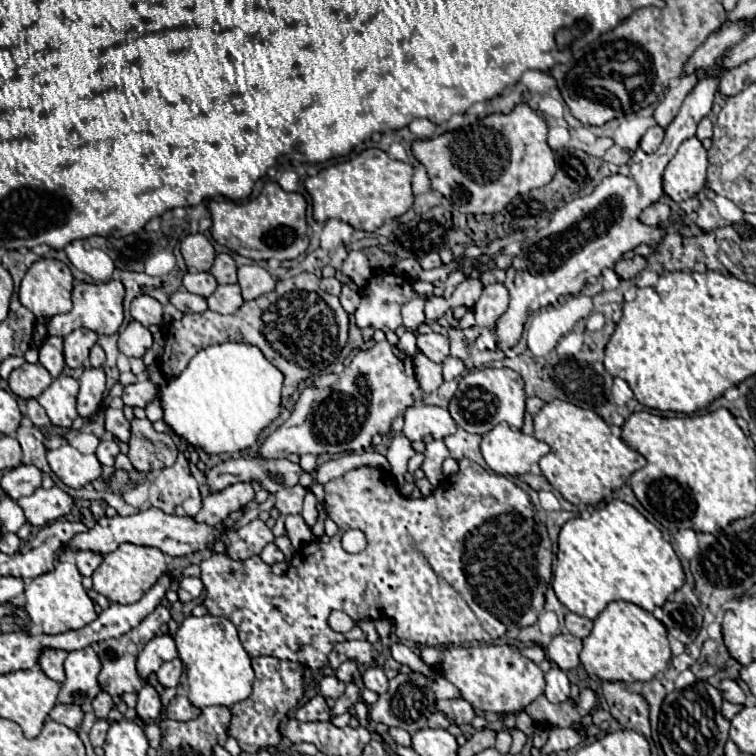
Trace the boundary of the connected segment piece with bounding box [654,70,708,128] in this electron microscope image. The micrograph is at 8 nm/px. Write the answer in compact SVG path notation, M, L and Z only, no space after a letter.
M696 70L696 74L686 74L686 76L682 76L682 78L678 80L676 86L668 88L668 92L664 94L664 100L658 104L658 108L656 108L656 112L654 112L654 120L656 120L662 128L666 128L666 126L674 120L674 116L678 114L678 110L680 110L684 98L690 94L690 90L696 86L696 82L698 82L704 74L708 74L708 70Z

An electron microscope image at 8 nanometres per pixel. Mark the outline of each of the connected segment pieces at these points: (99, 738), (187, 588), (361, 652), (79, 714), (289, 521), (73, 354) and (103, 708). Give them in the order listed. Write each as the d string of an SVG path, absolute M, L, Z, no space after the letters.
M96 720L96 724L90 730L90 742L92 746L102 746L106 740L106 730L108 730L108 722L106 720Z
M180 578L178 600L180 602L190 602L190 600L198 598L202 590L204 590L204 584L202 584L200 578Z
M348 640L348 642L338 642L332 652L328 654L328 666L332 670L338 668L338 664L346 660L354 660L360 666L368 666L376 660L380 646L370 644L368 640Z
M56 704L50 712L50 718L54 722L60 722L64 726L68 726L70 730L78 730L82 718L84 718L84 712L80 706L64 706L64 704Z
M302 514L288 516L288 518L284 520L284 526L286 526L286 534L288 534L288 538L292 540L292 546L294 546L296 550L304 548L304 546L312 540L312 532L310 532L308 524L304 522Z
M74 330L64 338L64 360L68 368L80 368L88 362L88 350L96 342L96 334L92 330Z
M100 692L94 700L92 700L92 706L94 706L94 714L98 718L106 718L108 712L114 708L114 698L108 694L108 692Z

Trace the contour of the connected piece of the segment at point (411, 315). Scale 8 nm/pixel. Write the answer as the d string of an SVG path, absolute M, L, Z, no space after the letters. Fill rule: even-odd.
M412 298L402 308L402 320L408 330L416 330L424 322L424 306L426 299Z

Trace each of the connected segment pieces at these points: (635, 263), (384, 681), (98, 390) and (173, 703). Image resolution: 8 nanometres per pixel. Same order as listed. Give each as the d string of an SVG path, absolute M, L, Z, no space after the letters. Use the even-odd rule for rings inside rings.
M634 256L632 260L620 260L620 262L614 266L614 270L616 270L616 274L618 274L620 278L628 280L628 278L634 278L636 274L640 274L640 272L644 270L644 266L646 266L646 258Z
M366 668L362 674L362 682L368 690L376 692L376 694L384 694L388 690L388 678L384 674L382 668Z
M84 368L80 376L80 392L78 392L78 414L82 418L94 418L98 404L104 398L106 390L106 374L102 368Z
M178 694L166 706L166 716L172 720L196 720L200 716L200 709L190 704L184 694Z

